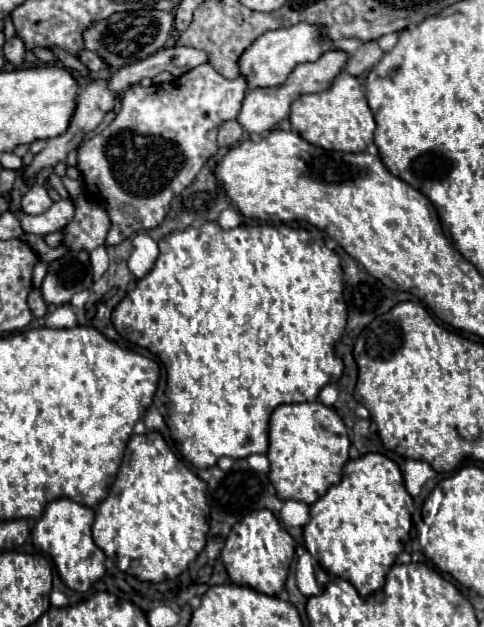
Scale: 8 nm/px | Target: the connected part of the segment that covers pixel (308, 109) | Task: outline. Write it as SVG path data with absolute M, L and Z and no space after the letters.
M342 71L334 79L328 91L300 95L292 103L290 123L292 123L292 129L302 135L302 139L306 139L312 145L320 145L326 151L360 153L360 151L366 151L368 145L374 143L376 123L374 123L372 109L368 107L364 89L358 83L358 79L348 75L346 71Z

